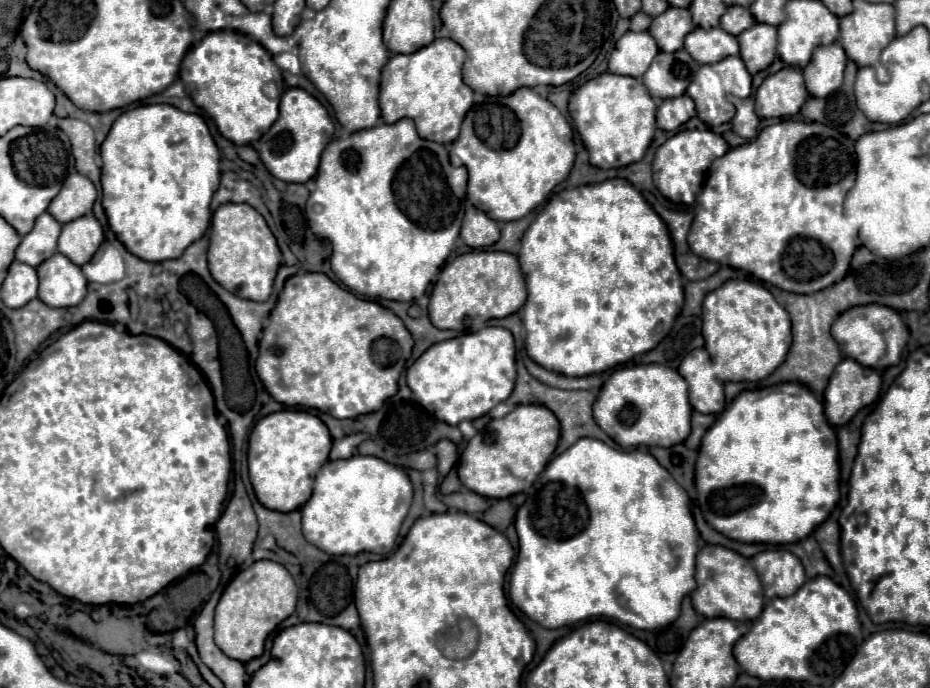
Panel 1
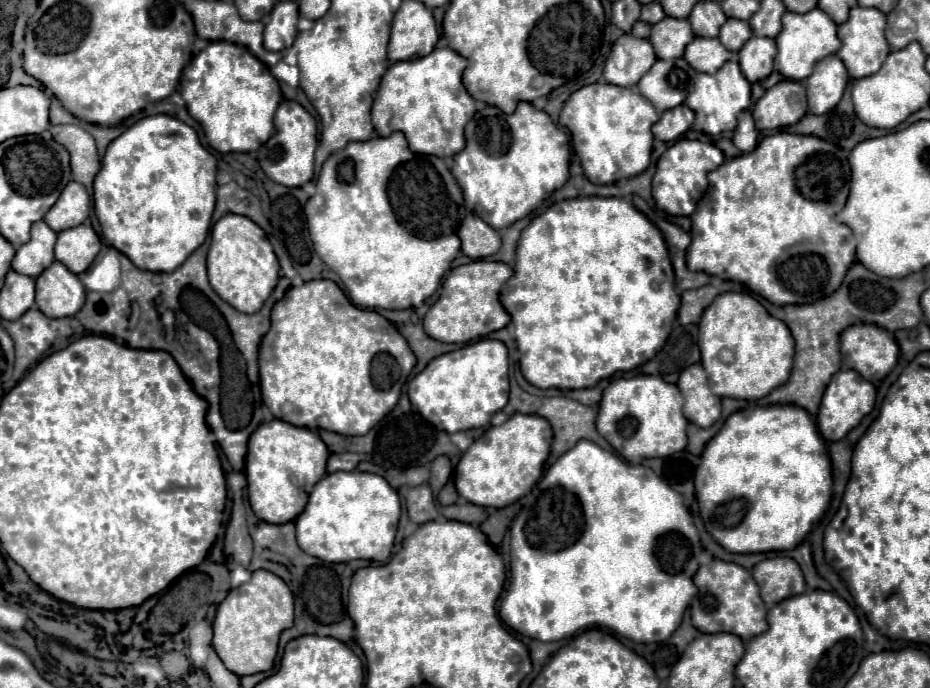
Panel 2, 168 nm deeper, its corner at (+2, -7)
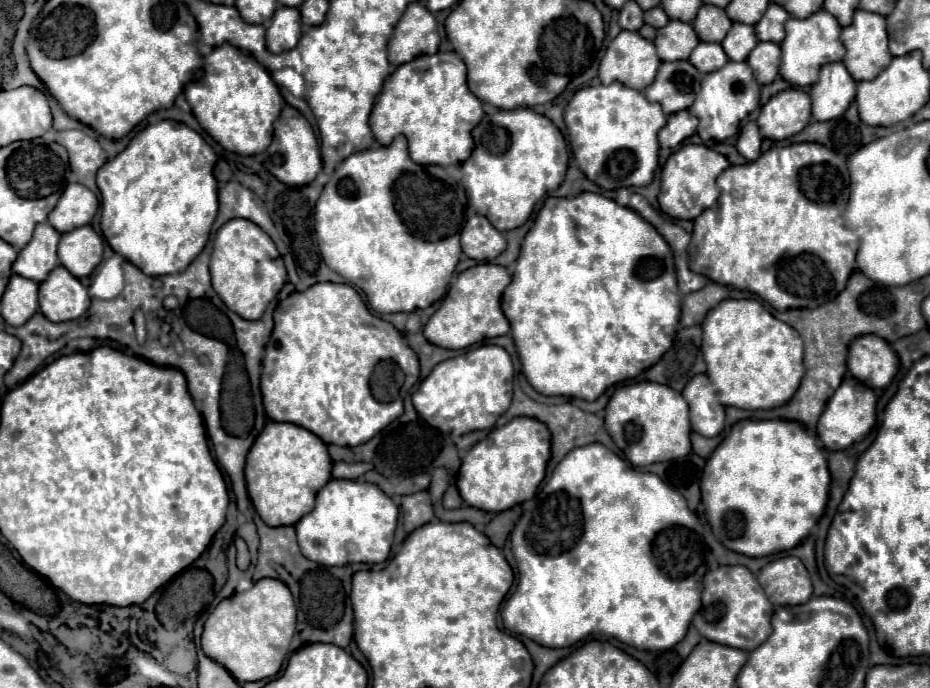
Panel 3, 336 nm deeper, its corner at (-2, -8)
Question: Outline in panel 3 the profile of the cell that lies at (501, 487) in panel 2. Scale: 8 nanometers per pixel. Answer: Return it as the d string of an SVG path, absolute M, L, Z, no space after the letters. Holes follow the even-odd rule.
M514 418L502 428L494 428L484 440L480 440L472 450L464 456L460 472L458 472L458 492L462 500L474 508L486 510L486 512L504 512L516 504L522 504L530 500L540 482L544 480L546 474L546 462L550 458L550 432L548 428L538 422L536 418Z

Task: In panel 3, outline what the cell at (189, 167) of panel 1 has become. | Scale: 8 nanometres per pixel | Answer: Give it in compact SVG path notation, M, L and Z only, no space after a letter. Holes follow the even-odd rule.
M162 120L138 132L128 148L98 172L102 194L101 234L114 252L124 256L148 276L178 274L202 252L208 242L210 226L218 212L216 178L212 174L216 154L212 146L192 128L174 120Z

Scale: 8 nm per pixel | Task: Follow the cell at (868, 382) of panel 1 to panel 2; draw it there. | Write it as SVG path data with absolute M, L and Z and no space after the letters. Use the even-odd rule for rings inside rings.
M852 369L838 371L832 381L826 387L826 393L820 403L818 411L818 431L826 441L840 441L850 429L854 429L864 415L868 415L874 409L876 399L876 387L868 383L862 375L858 375Z

